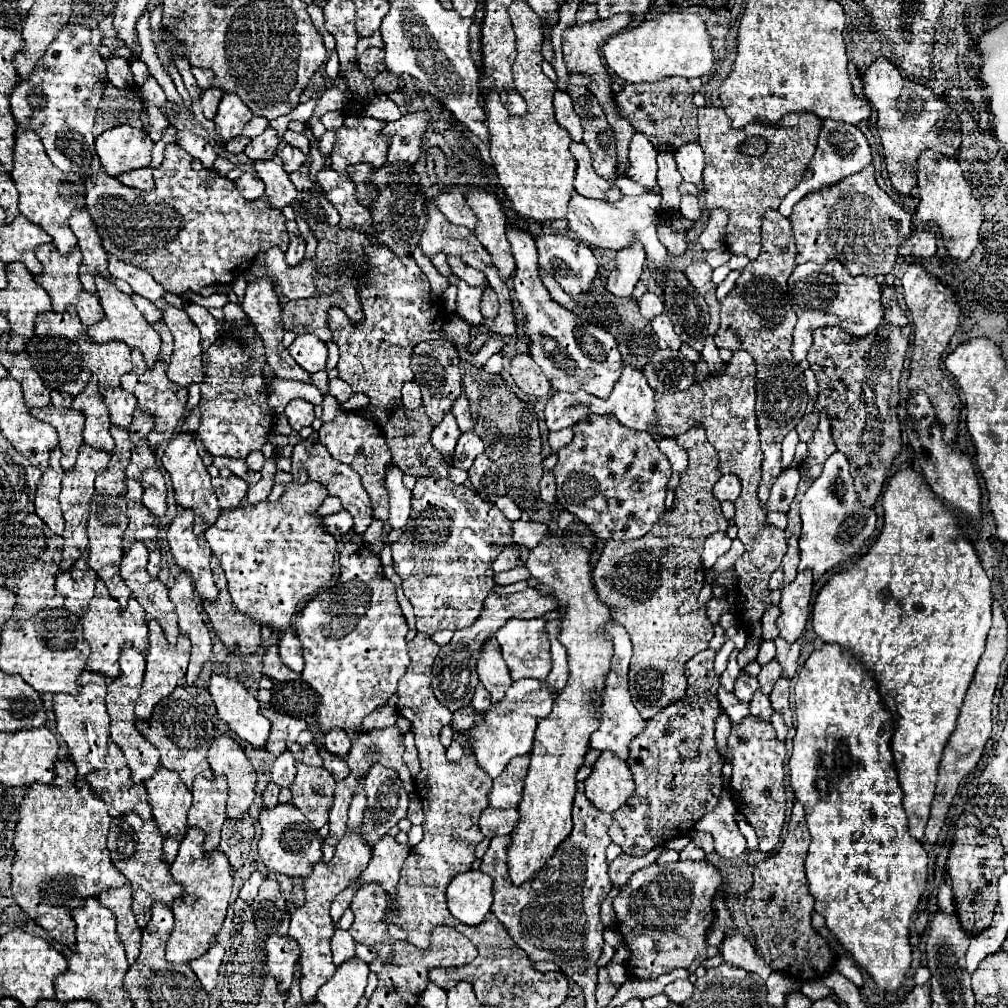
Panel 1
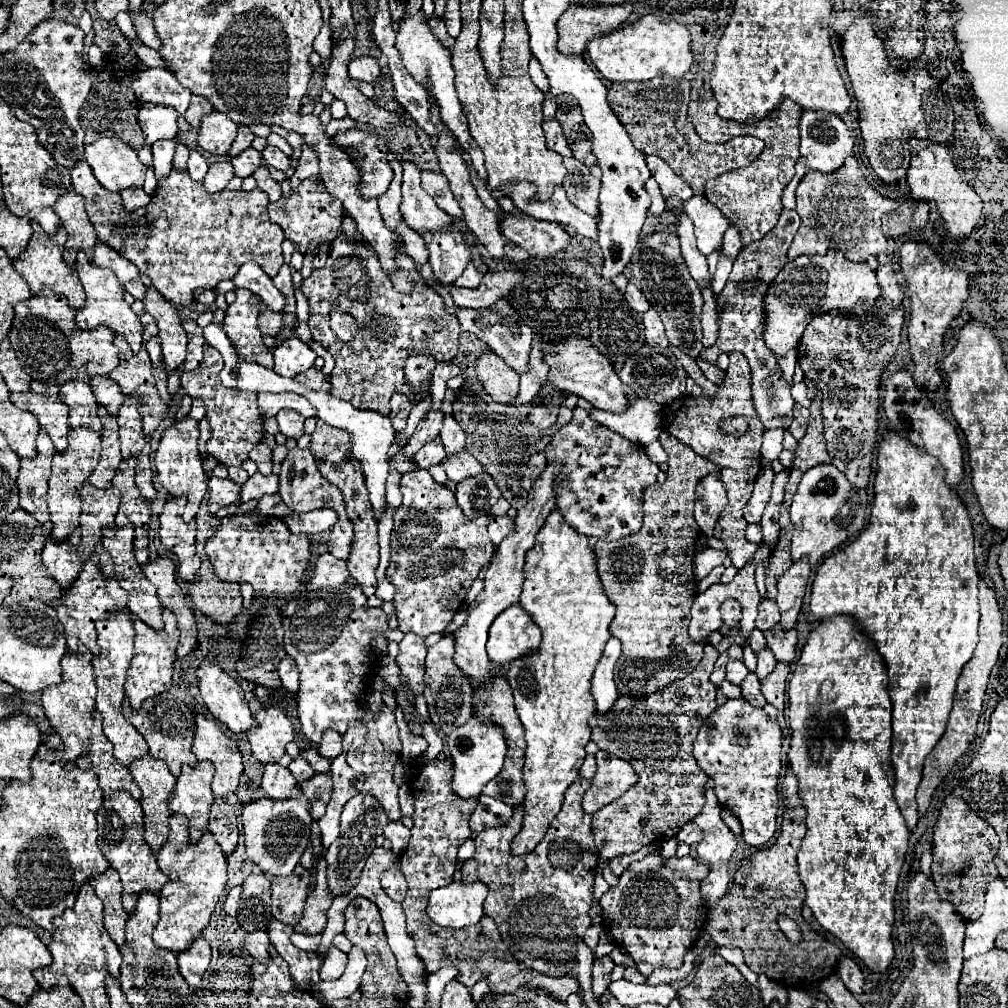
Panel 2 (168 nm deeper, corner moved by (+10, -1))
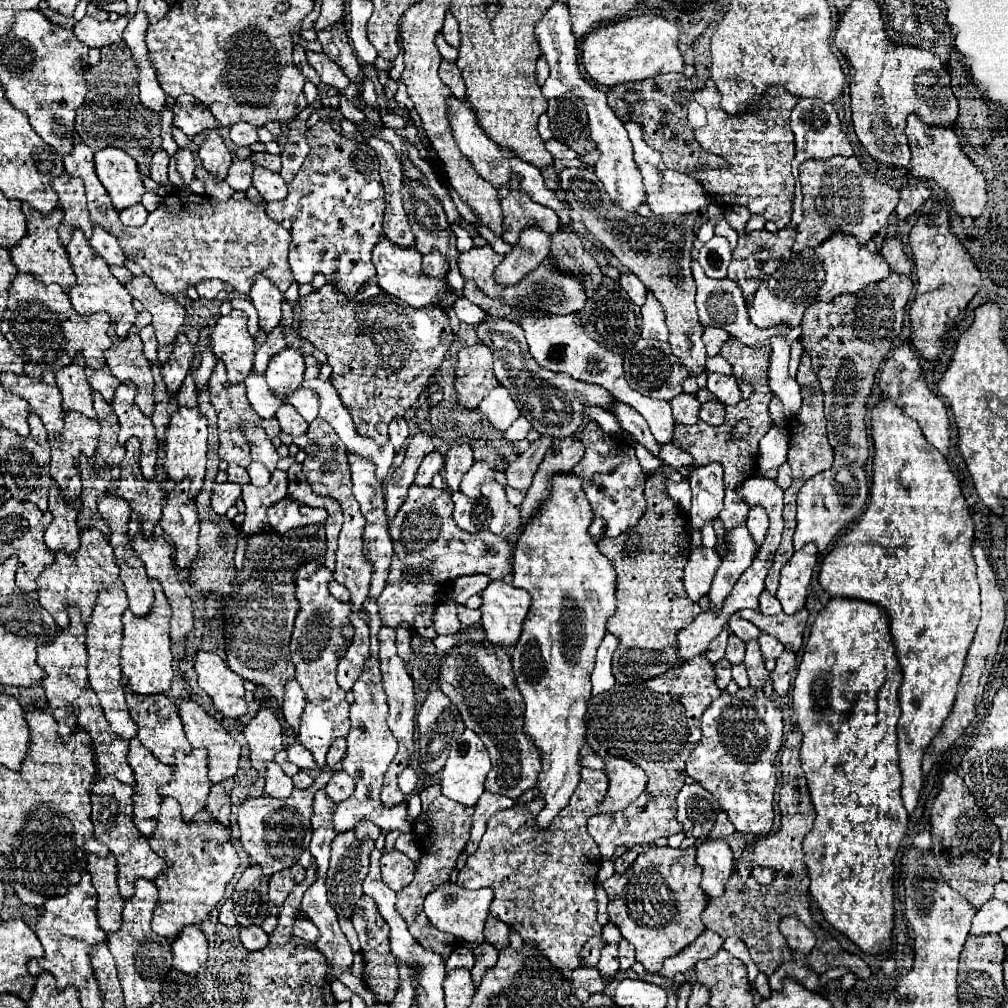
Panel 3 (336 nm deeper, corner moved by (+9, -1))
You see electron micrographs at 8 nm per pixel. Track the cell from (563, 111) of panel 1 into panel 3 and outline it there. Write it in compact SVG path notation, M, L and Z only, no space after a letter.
M549 139L549 141L545 143L545 147L547 147L547 151L549 151L555 159L575 159L575 157L577 157L577 153L575 153L573 149L569 149L567 145L563 145L563 143L557 141L557 139Z

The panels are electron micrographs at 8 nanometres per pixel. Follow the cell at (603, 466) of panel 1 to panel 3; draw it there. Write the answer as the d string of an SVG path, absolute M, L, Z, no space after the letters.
M589 421L579 431L579 441L585 445L583 459L573 467L573 475L577 475L583 483L583 491L587 501L593 509L593 523L589 527L589 535L595 539L603 537L619 537L623 531L635 527L635 523L645 513L645 481L647 475L643 473L635 449L623 439L615 439L607 435L595 421Z

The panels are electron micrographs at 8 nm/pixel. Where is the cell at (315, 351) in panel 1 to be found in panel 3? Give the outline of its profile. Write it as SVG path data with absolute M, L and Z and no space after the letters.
M287 347L271 357L269 367L265 371L267 385L275 395L285 397L301 385L303 371L305 371L303 355L297 349Z

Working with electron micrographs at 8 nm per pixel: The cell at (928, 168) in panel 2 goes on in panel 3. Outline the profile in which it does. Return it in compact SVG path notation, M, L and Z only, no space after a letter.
M909 115L905 127L911 147L911 175L923 183L937 183L953 199L959 217L977 219L987 203L987 183L983 173L969 161L951 127L929 127L917 115Z

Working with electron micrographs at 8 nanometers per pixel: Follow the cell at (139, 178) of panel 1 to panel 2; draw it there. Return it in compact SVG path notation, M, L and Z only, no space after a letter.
M124 189L120 193L122 197L122 205L124 205L124 211L132 213L140 207L146 207L150 203L150 197L144 193L144 189Z

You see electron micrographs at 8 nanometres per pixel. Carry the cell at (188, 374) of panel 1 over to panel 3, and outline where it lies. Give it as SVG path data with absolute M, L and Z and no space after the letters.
M137 275L125 283L133 299L139 299L143 307L153 315L153 327L159 345L173 345L183 325L183 307L169 295L163 295L147 275Z

